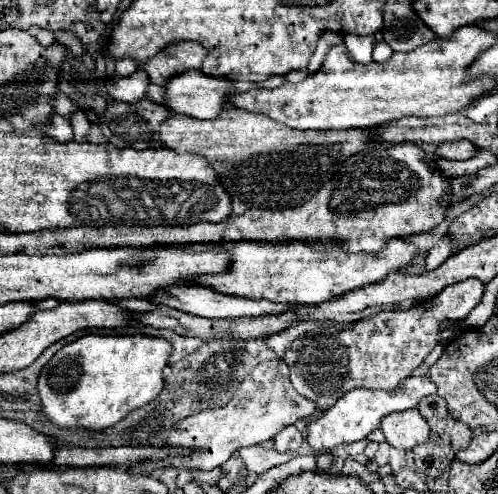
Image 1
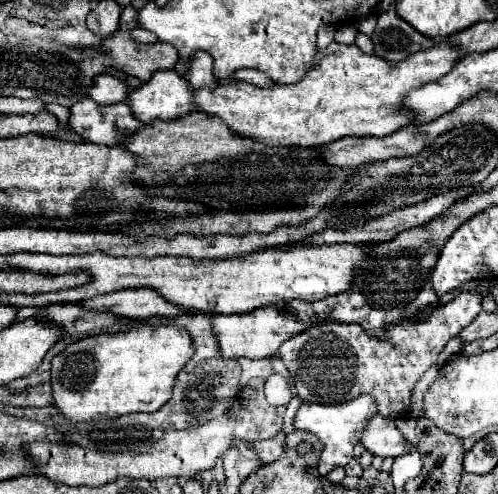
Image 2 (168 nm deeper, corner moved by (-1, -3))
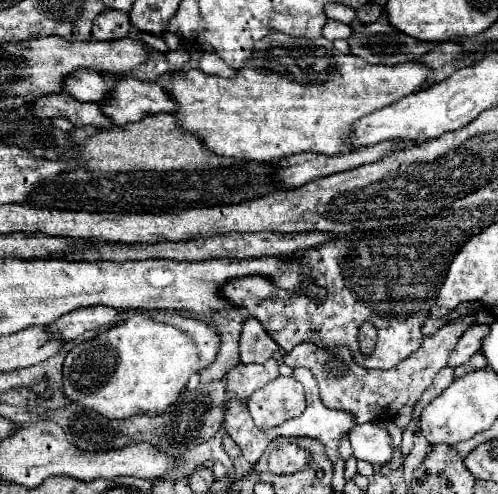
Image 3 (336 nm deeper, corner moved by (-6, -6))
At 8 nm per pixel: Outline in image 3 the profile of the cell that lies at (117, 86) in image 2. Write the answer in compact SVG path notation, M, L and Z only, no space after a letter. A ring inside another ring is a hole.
M76 69L64 79L64 91L76 101L98 103L108 95L106 79L94 69Z

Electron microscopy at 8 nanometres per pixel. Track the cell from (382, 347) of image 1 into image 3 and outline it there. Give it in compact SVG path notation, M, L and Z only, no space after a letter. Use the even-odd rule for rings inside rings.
M462 317L446 327L442 327L434 337L426 337L418 351L414 351L406 361L398 363L396 367L382 371L382 369L364 369L356 363L352 363L352 355L346 347L332 347L332 351L324 351L324 347L312 347L312 343L300 343L300 347L294 347L284 355L284 363L288 367L306 367L314 373L320 395L324 405L338 411L348 411L354 415L354 421L358 425L368 421L382 421L396 417L398 409L404 405L414 407L416 401L422 397L422 393L432 385L436 373L446 367L448 355L454 351L458 339L462 333L472 325L474 317Z

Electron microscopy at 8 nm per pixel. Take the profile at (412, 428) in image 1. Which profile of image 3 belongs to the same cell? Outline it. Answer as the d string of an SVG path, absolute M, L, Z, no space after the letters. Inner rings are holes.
M364 423L356 425L348 433L350 445L354 449L356 459L364 459L372 465L386 465L392 459L392 439L390 433L380 423Z

